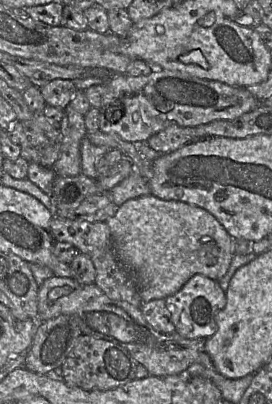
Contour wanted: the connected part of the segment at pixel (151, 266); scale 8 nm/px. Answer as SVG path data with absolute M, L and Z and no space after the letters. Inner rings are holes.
M151 194L135 199L130 199L119 206L115 215L106 220L106 223L110 229L115 254L119 262L129 271L132 278L136 282L142 303L155 299L166 299L167 297L179 291L192 276L197 274L201 274L218 281L226 274L234 257L234 239L228 234L228 232L218 222L218 220L205 209L184 202L163 200Z

